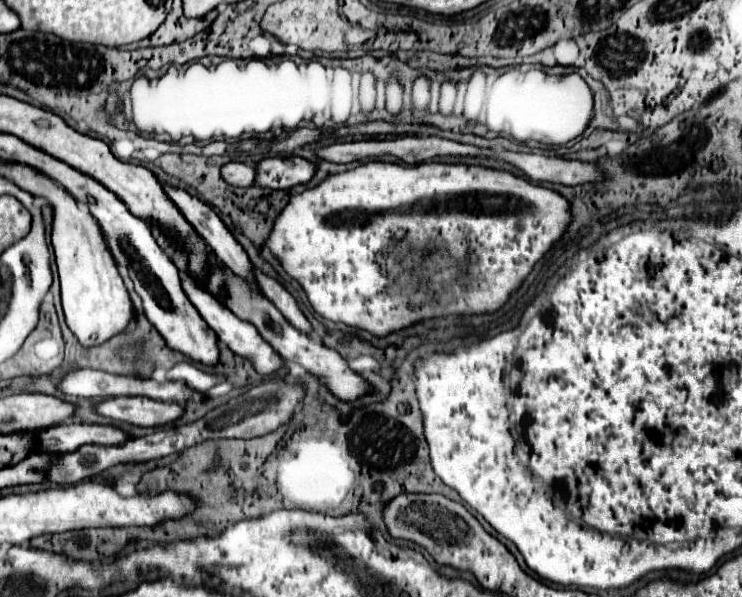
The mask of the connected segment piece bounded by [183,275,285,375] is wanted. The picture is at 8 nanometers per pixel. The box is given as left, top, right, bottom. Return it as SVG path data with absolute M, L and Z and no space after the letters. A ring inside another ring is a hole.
M187 275L183 277L183 289L185 289L187 297L191 299L191 303L197 307L197 311L201 313L201 317L207 321L207 325L217 333L219 341L223 341L235 355L245 357L247 361L251 361L253 369L259 375L271 375L271 373L275 373L275 371L279 371L279 369L285 367L285 361L277 355L277 351L269 343L265 343L265 339L261 339L261 335L255 329L255 325L251 325L251 323L241 321L239 317L235 317L231 311L227 311L227 307L223 307L219 301L215 301L207 291L195 287L195 283Z

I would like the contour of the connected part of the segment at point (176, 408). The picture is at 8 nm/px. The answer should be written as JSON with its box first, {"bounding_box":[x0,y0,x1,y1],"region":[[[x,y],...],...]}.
{"bounding_box":[97,397,185,427],"region":[[[113,397],[97,403],[97,411],[105,417],[131,425],[161,427],[181,419],[185,407],[179,403],[155,401],[149,397]]]}

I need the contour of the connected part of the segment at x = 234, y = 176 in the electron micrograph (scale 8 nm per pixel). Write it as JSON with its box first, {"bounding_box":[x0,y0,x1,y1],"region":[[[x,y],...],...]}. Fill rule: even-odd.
{"bounding_box":[221,163,255,187],"region":[[[227,163],[221,167],[221,177],[229,183],[229,185],[237,185],[237,187],[249,187],[255,181],[255,169],[251,165],[245,163]]]}

